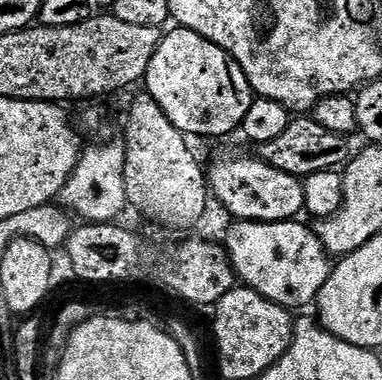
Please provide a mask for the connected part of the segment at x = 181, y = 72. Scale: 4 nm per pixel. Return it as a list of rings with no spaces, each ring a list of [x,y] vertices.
[[[167,29],[163,33],[156,48],[156,56],[152,56],[152,64],[148,64],[144,90],[164,110],[164,114],[175,128],[187,136],[195,134],[198,138],[222,138],[233,130],[237,131],[242,125],[244,116],[248,116],[248,108],[252,108],[256,97],[240,64],[224,48],[212,44],[212,40],[191,30],[173,29]]]

